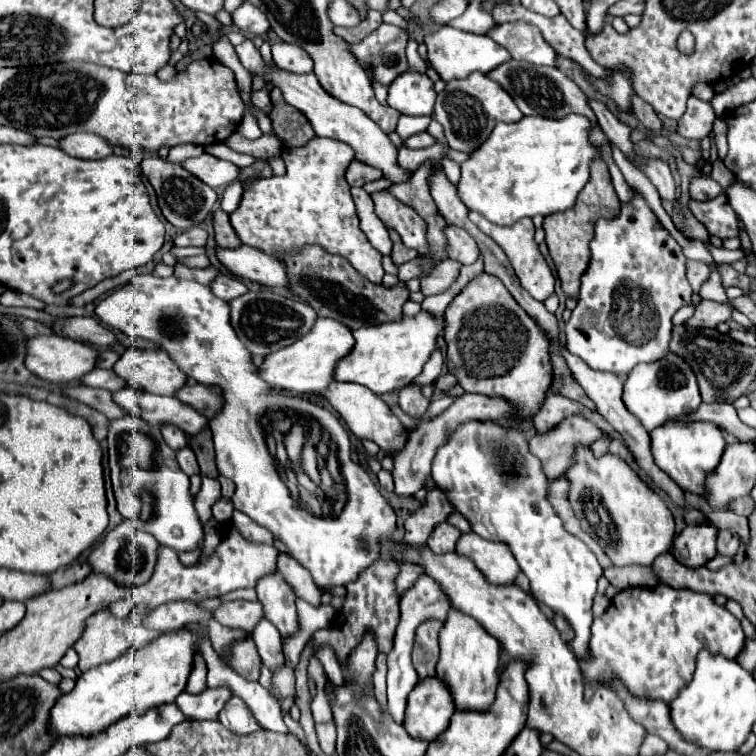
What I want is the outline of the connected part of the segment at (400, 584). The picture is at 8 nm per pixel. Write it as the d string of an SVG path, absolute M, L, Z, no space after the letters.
M398 561L398 575L396 575L396 591L398 595L402 595L404 591L408 591L418 577L424 573L424 567L420 567L418 563L408 563L408 561Z

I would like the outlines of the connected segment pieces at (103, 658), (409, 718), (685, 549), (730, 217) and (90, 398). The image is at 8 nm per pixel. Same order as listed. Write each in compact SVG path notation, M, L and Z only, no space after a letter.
M96 611L96 613L92 613L88 619L86 619L86 625L84 625L84 633L82 633L82 637L76 641L76 645L74 645L74 649L78 651L78 655L80 655L80 663L78 663L78 667L82 669L82 671L88 671L88 669L92 669L92 667L96 667L96 665L102 665L102 663L108 663L108 661L114 661L114 659L118 659L120 655L124 655L128 649L132 649L132 647L144 647L144 645L148 645L148 643L152 643L154 639L158 639L160 637L160 633L158 631L150 631L150 629L146 629L146 627L142 627L142 625L132 625L130 621L128 621L128 617L124 617L124 619L118 619L118 617L114 617L110 611Z
M436 677L418 681L408 695L404 729L410 737L420 741L432 741L440 735L452 717L452 703L448 703L448 691L436 683Z
M704 521L700 525L686 527L672 545L674 557L686 567L702 567L716 555L718 529Z
M718 195L716 199L710 201L690 201L690 211L692 215L708 229L710 235L716 235L720 239L728 237L738 237L738 219L732 207L728 207L726 195Z
M68 387L64 389L64 395L80 401L80 403L86 403L90 407L94 407L96 411L104 413L108 419L120 419L124 415L128 415L124 411L124 407L116 405L114 399L112 399L112 393L106 391L106 389L94 389L94 387Z

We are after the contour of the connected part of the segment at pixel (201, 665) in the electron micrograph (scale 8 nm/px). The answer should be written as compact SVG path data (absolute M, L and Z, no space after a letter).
M196 653L194 657L196 657L194 667L192 667L192 673L190 673L188 685L186 685L188 693L200 693L206 689L206 663L200 653Z

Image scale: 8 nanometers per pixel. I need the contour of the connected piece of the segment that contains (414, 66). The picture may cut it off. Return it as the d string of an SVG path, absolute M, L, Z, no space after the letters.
M409 39L406 47L406 58L408 69L412 69L412 71L426 71L428 69L428 65L420 59L418 44L411 39Z

